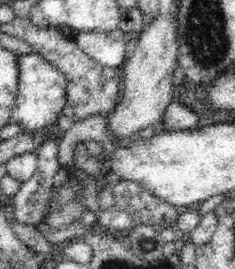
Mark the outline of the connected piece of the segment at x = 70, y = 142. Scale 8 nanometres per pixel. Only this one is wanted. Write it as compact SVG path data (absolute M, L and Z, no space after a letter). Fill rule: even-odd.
M108 114L93 115L74 122L58 137L58 160L61 166L70 164L75 147L86 141L99 141L109 147Z

